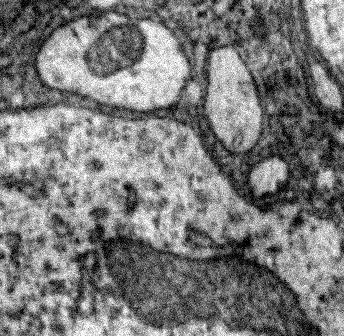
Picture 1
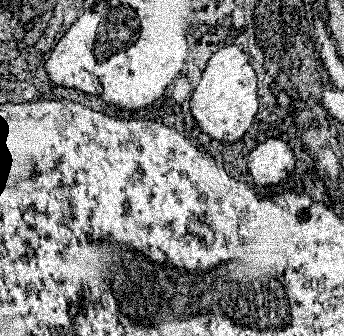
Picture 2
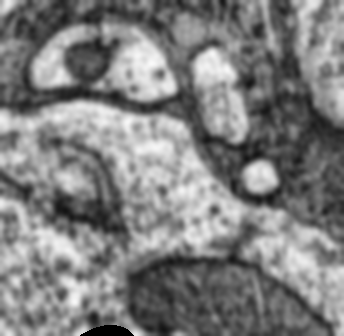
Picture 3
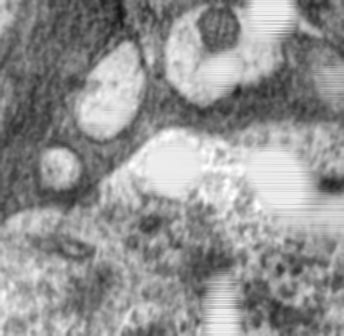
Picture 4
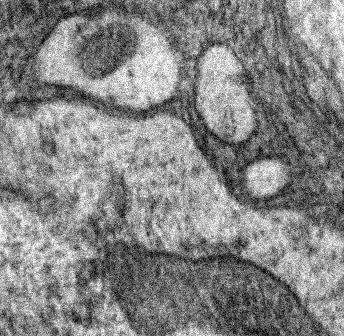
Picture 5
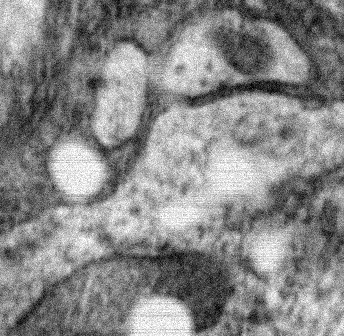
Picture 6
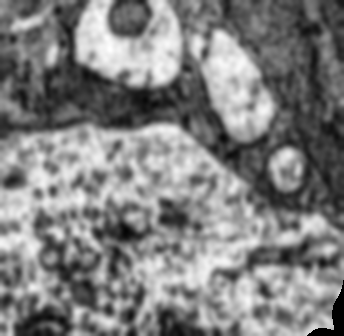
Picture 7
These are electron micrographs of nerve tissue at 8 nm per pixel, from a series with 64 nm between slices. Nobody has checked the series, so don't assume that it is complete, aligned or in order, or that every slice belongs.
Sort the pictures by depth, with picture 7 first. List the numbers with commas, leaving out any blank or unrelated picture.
7, 4, 2, 1, 5, 6, 3

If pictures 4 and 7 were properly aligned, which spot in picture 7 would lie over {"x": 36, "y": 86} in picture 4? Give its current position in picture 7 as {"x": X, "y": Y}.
{"x": 310, "y": 85}

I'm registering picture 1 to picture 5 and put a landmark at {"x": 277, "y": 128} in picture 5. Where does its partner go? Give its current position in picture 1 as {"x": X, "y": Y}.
{"x": 278, "y": 131}

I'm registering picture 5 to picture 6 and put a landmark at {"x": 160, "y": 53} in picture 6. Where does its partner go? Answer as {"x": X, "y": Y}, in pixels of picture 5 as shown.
{"x": 182, "y": 60}

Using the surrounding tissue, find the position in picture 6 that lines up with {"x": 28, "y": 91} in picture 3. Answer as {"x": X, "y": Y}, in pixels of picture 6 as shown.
{"x": 314, "y": 86}

